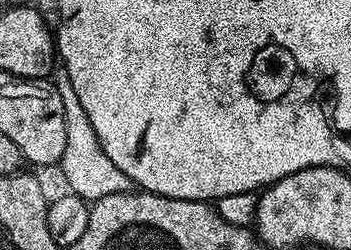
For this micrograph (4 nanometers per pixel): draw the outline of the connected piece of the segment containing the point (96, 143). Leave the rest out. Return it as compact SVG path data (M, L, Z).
M64 69L56 72L55 86L59 97L63 97L63 113L67 121L67 149L63 151L59 170L69 182L68 190L86 201L96 201L130 190L131 182L127 173L123 173L123 169L119 169L119 165L115 165L111 157L107 157L95 129L91 127L91 121L87 121L87 112L84 111L83 105L79 105L79 97L71 85L71 77L67 77Z

